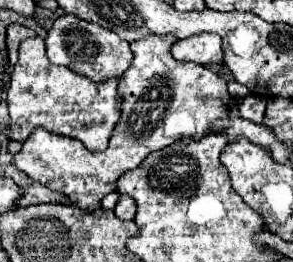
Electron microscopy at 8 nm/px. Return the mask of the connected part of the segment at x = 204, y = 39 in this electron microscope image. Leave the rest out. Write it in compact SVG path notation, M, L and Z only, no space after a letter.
M198 33L176 41L172 47L172 55L178 61L192 61L200 65L220 63L224 59L222 41L214 33Z

